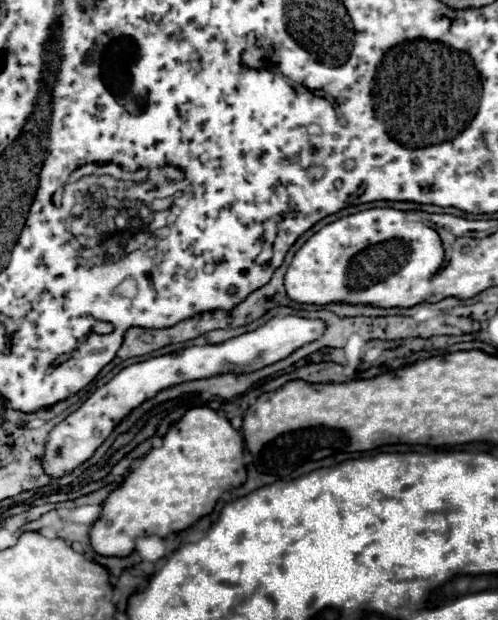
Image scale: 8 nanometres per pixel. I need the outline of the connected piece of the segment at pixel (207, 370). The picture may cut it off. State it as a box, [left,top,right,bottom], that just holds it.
[40,316,326,478]

